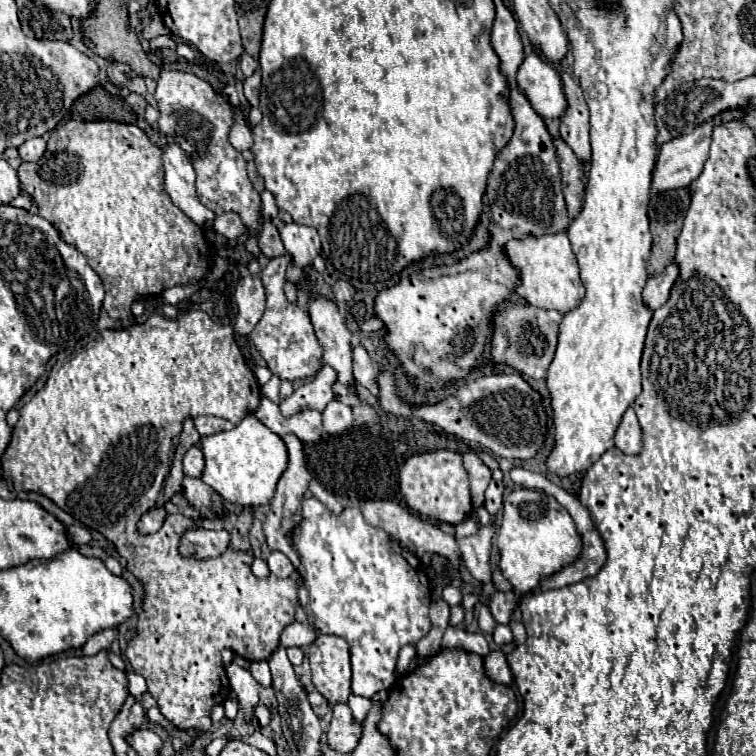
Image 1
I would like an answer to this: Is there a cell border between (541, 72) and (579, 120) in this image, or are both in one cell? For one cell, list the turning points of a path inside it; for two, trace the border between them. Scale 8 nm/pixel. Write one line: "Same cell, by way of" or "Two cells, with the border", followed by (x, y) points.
Two cells, with the border (550, 63), (559, 73), (560, 83), (563, 83), (564, 99), (567, 101), (567, 107), (564, 109), (564, 114), (560, 119)

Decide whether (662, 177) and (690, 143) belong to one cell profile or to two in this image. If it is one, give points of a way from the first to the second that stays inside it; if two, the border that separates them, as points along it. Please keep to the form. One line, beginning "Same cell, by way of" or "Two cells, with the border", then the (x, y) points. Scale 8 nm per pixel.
Same cell, by way of (676, 154)

